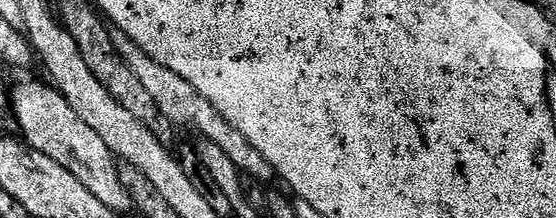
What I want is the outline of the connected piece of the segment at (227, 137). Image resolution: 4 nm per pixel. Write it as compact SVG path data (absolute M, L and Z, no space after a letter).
M112 30L111 37L113 45L117 49L117 53L121 53L121 57L125 61L125 65L129 65L129 69L133 69L133 74L137 76L137 81L141 81L141 85L149 92L149 97L153 97L153 102L157 104L159 112L167 118L176 128L188 127L191 131L196 131L206 142L217 145L222 152L229 155L233 165L237 165L239 171L248 178L253 177L263 183L276 178L276 168L262 157L257 149L245 140L229 121L225 121L225 117L221 117L221 113L217 113L217 109L213 109L213 105L205 97L201 97L201 93L197 93L197 89L193 89L193 85L189 85L189 81L185 81L185 77L181 77L181 73L173 73L173 69L165 69L165 65L161 65L157 61L153 61L153 57L149 57L149 53L145 53L145 49L141 49L139 45L130 39L125 33Z

